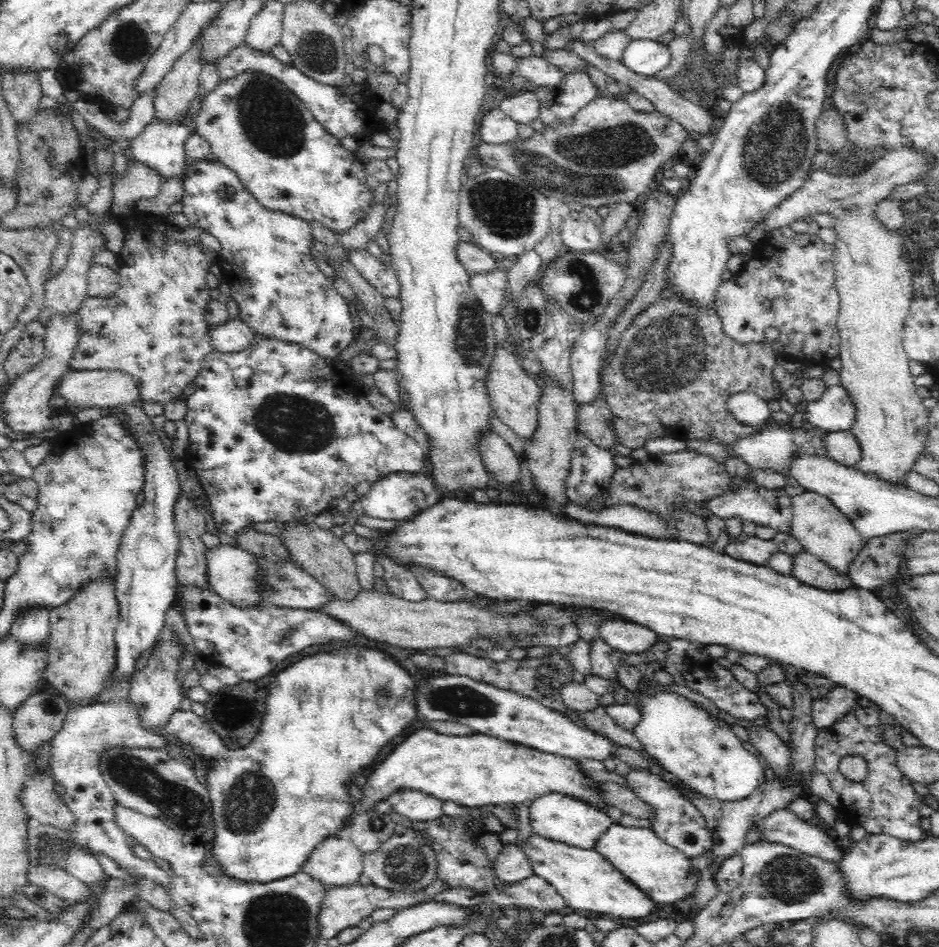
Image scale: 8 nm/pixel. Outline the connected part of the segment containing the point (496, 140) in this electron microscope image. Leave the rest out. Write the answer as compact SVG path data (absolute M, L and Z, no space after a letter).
M502 110L486 112L479 128L481 140L488 145L508 145L518 140L518 124Z

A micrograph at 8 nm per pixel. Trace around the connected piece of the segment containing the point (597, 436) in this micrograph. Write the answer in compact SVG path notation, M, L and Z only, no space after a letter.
M598 394L599 398L592 405L577 411L576 430L588 437L597 447L608 449L617 442L611 429L610 408L601 396L602 394Z

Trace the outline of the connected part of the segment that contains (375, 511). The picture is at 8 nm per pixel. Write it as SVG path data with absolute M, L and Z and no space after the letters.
M398 472L372 483L372 488L367 494L361 496L360 502L362 502L362 508L364 508L363 514L370 516L370 518L401 521L434 506L441 502L444 497L446 497L445 494L436 491L431 477L427 477L421 472Z

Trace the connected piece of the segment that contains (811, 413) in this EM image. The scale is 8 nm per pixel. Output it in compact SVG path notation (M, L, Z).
M839 384L827 387L819 400L808 402L805 413L814 428L828 433L850 430L855 419L854 405Z

